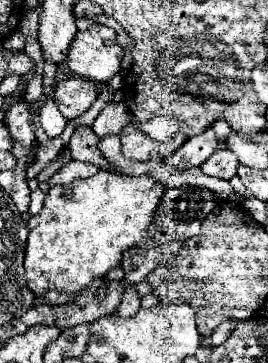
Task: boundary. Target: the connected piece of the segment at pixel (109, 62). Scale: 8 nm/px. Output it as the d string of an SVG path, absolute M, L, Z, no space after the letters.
M90 26L76 32L68 50L68 66L80 78L108 82L120 72L122 56L124 52L116 42L116 30Z

